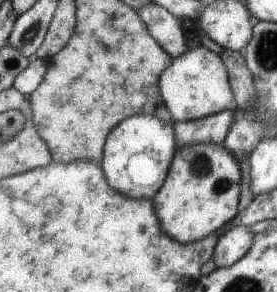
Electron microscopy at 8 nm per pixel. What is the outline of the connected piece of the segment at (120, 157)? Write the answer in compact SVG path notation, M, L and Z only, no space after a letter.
M145 113L132 115L122 122L106 140L102 170L107 181L119 193L131 198L151 199L158 195L170 173L177 151L176 128L172 121L163 121Z

